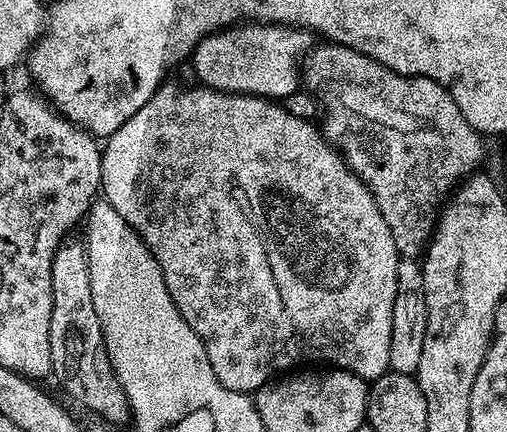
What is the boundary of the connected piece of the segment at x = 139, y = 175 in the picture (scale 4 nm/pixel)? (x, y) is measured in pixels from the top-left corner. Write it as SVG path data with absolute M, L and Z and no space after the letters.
M173 81L163 83L156 89L156 93L150 98L148 105L144 105L144 109L140 109L135 115L128 117L128 121L124 121L124 125L120 125L120 129L116 129L116 133L108 136L102 147L102 185L100 191L104 198L110 202L112 209L116 209L116 213L120 213L120 217L124 217L124 221L128 221L128 225L132 225L132 229L142 238L143 245L149 249L152 257L156 257L156 261L164 273L164 285L168 285L168 293L172 293L172 301L176 301L176 307L180 309L184 321L188 321L188 325L192 325L196 337L200 337L200 341L204 345L204 353L208 353L208 361L212 361L212 373L216 373L216 377L220 381L220 385L224 385L224 389L243 393L256 392L265 383L271 382L279 373L286 373L291 369L301 368L303 365L329 365L334 369L350 371L367 381L379 379L381 375L390 370L392 305L396 301L396 273L400 256L396 249L396 241L392 241L392 229L388 229L388 221L384 221L384 213L380 213L372 193L360 181L360 177L356 177L356 173L352 173L352 169L347 165L341 153L334 148L334 144L328 142L326 136L317 126L311 121L292 116L291 113L285 111L281 102L264 99L261 95L231 95L229 91L213 91L211 87L193 86L181 87L180 84L173 83Z

